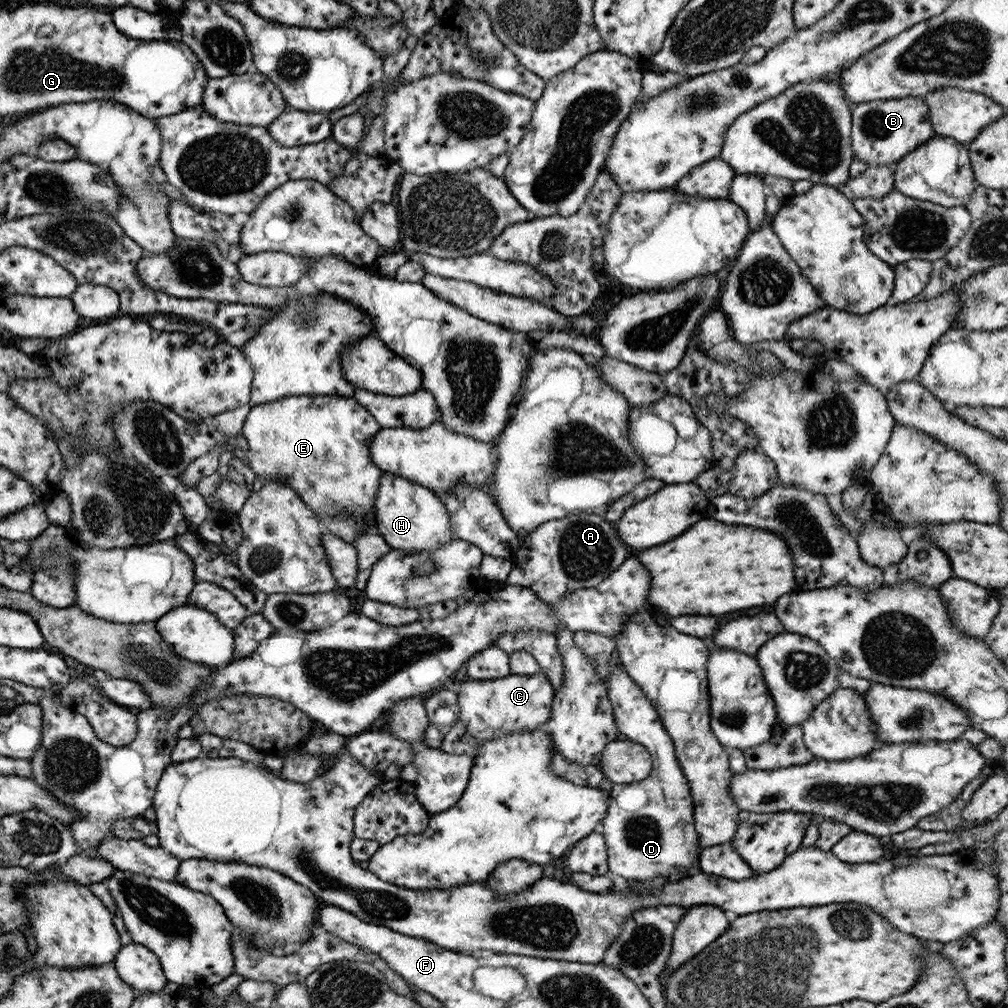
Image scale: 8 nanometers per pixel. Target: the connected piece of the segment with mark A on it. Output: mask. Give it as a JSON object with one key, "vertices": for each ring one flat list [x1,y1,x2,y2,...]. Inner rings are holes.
{"vertices":[[587,512,570,513,541,523,519,539,529,559,523,567,513,568,504,582,531,589,549,605,569,591,597,586,630,556,627,554,628,547,617,537,613,522]]}

